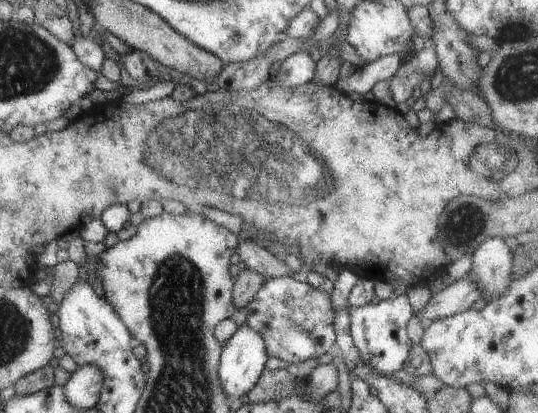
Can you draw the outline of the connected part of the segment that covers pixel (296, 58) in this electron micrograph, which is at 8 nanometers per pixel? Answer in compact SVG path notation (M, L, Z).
M308 52L293 53L280 62L280 67L272 79L285 88L295 88L311 81L315 76L315 68L316 62Z

